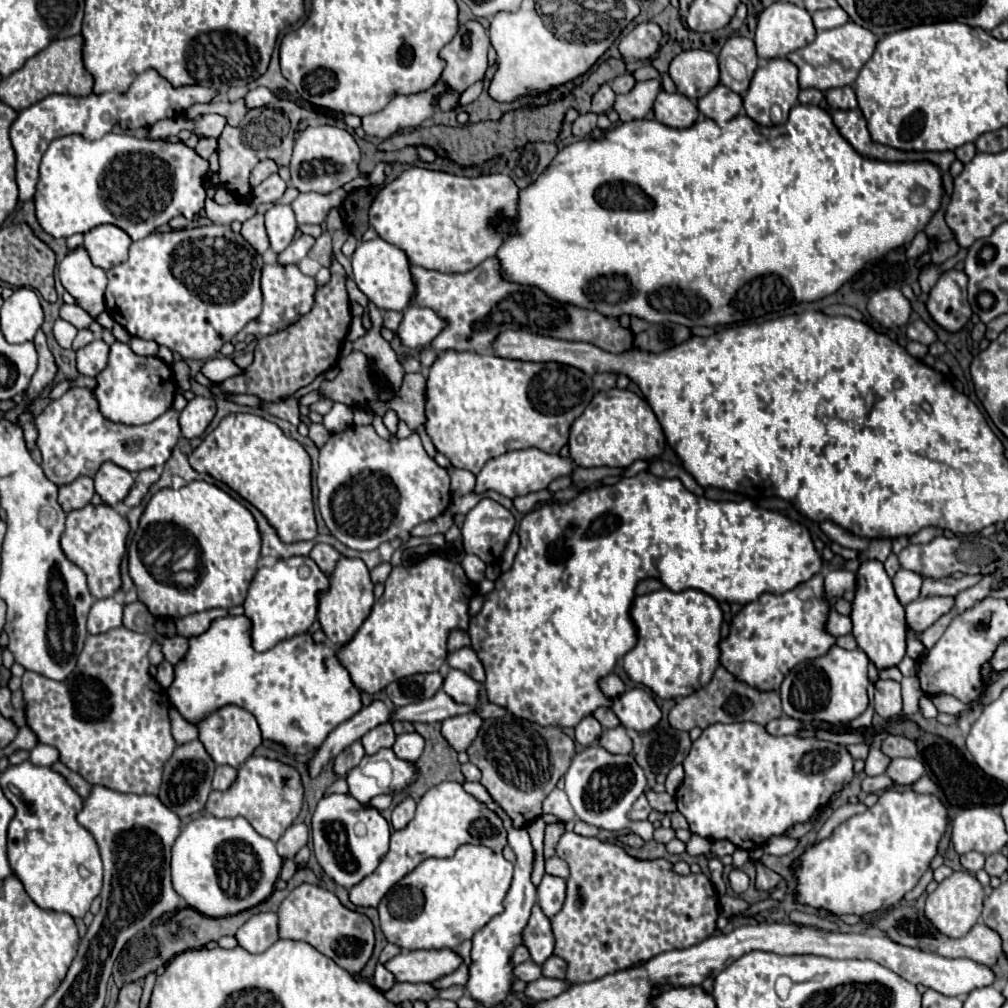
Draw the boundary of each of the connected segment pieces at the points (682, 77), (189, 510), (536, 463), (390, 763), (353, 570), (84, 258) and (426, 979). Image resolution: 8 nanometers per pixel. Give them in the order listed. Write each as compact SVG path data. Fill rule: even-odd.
M706 49L682 51L672 59L668 73L676 85L676 91L694 101L720 83L718 59Z
M192 481L178 491L162 489L148 501L146 511L140 519L140 529L136 531L128 549L128 569L138 591L138 599L148 607L154 617L186 617L214 607L230 609L242 605L246 599L246 591L250 589L252 577L258 569L260 547L262 535L258 531L258 523L240 501L236 501L216 485L210 485L206 481ZM184 545L190 553L198 553L196 567L190 571L174 573L170 569L172 553L176 553L178 547Z
M524 449L524 451L508 451L500 457L494 457L490 459L482 471L478 473L478 479L476 479L476 493L484 493L488 489L504 495L504 497L520 497L520 495L528 495L528 493L534 493L534 491L542 491L548 487L548 483L552 479L558 479L562 475L570 475L570 471L574 469L572 461L570 459L564 459L560 455L550 455L550 453L544 453L540 449Z
M382 749L363 758L346 777L350 795L360 803L366 803L382 793L396 791L398 795L418 779L416 763L398 759L392 749Z
M340 557L334 571L330 573L330 587L320 593L318 597L318 621L328 637L328 641L336 647L344 645L354 637L358 627L368 617L374 605L374 585L368 575L368 567L358 557Z
M80 247L70 251L58 265L58 275L64 289L76 299L76 305L82 307L92 319L98 319L98 315L106 309L106 273L104 269L92 265L86 249Z
M450 949L406 951L392 957L384 967L394 975L396 983L432 983L458 969L462 959Z

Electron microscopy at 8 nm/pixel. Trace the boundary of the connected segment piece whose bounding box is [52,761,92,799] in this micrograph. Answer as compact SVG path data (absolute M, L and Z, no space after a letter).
M54 763L52 765L52 769L54 771L58 771L58 773L62 773L66 779L68 779L68 783L74 787L74 791L78 791L78 795L82 797L82 799L86 799L88 795L90 795L90 791L92 791L92 785L86 781L86 779L82 779L78 773L74 773L74 771L70 771L64 763Z

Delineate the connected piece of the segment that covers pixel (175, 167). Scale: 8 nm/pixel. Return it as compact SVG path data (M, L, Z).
M78 133L64 135L54 139L42 157L40 179L34 195L36 219L40 227L56 239L66 239L74 233L88 233L98 225L110 223L126 231L132 241L138 241L148 237L156 227L166 225L176 215L194 219L200 209L204 209L206 191L202 189L202 177L212 177L208 161L182 143L138 139L126 133L106 133L98 141L88 141Z

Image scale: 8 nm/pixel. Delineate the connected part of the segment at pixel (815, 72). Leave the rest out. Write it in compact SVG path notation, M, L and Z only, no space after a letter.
M848 21L842 27L820 31L816 39L788 55L788 61L792 61L798 67L798 83L802 89L818 89L818 91L828 91L832 87L846 87L852 85L864 67L864 63L872 57L874 47L876 47L876 35L852 21Z

